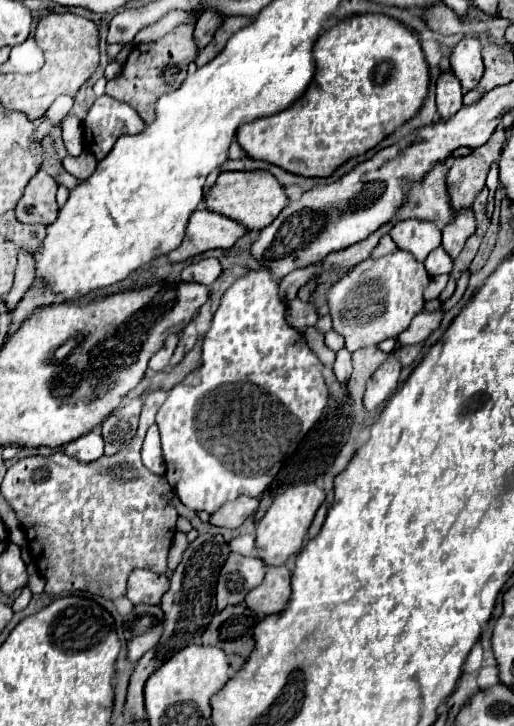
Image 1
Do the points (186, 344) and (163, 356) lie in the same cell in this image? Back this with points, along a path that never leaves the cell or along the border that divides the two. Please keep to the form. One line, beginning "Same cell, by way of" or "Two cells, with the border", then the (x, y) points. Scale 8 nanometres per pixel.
Two cells, with the border (164, 370), (165, 367), (170, 363), (170, 360), (172, 359), (174, 352), (176, 351), (179, 342), (179, 335)

